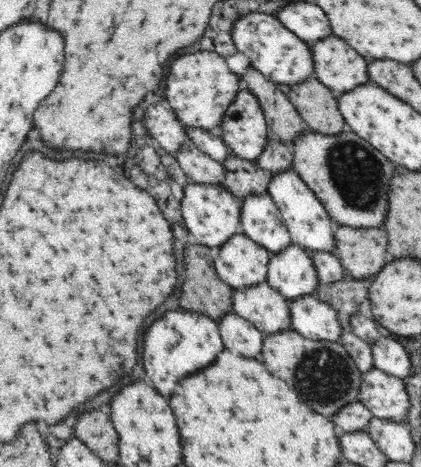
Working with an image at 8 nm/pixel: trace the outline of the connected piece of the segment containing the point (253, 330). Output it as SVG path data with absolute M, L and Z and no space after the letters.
M234 312L221 316L217 321L218 332L228 350L250 358L254 358L256 354L260 355L262 340L266 335L264 332Z

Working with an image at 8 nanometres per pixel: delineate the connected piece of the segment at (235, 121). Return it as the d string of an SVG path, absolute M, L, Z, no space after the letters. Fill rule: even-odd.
M245 89L234 96L216 132L231 154L248 161L257 160L270 136L258 99Z

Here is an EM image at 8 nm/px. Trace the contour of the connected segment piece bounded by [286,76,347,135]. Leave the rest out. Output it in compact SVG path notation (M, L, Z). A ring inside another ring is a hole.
M314 76L298 84L290 84L286 96L309 130L334 135L347 129L336 98Z

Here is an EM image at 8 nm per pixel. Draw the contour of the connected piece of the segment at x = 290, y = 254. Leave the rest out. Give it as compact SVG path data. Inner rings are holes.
M294 244L271 253L266 281L287 300L315 294L320 283L309 251Z

